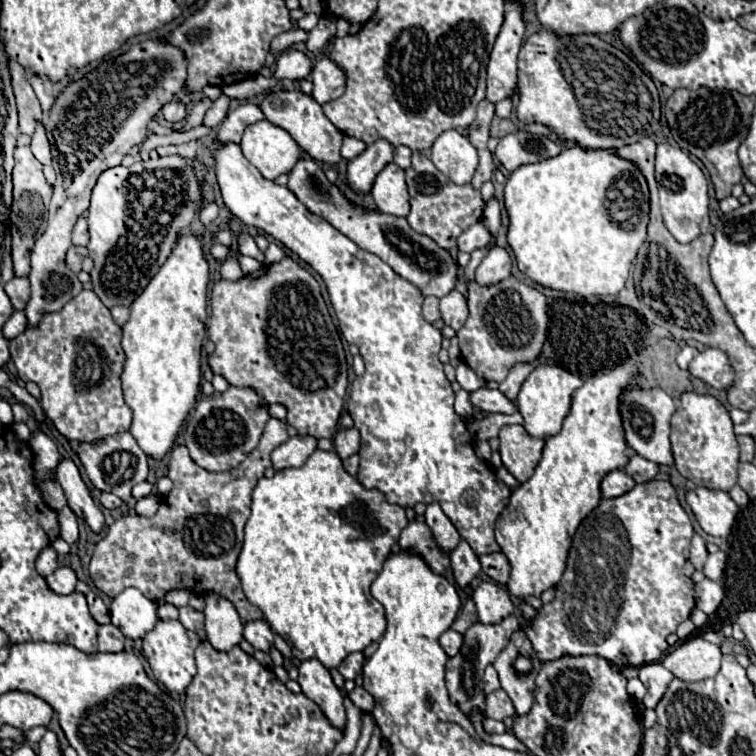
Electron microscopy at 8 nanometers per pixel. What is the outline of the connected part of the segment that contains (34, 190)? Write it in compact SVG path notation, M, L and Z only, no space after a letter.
M16 147L14 151L14 171L12 171L12 181L14 181L14 201L10 209L10 223L12 223L12 261L14 261L14 275L16 277L28 277L30 273L30 251L34 247L34 241L46 231L46 221L48 221L48 203L52 197L52 187L48 185L42 163L32 155L30 147Z

